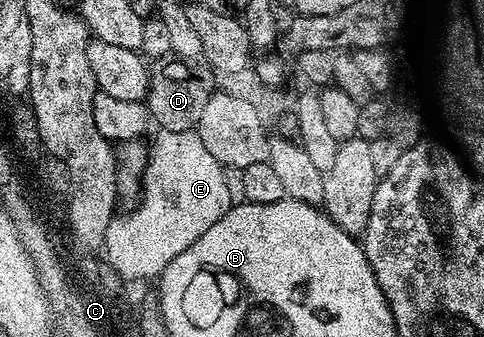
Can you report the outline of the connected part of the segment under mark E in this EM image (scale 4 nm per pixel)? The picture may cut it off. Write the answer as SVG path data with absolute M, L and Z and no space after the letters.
M160 130L157 135L141 178L137 208L128 216L114 216L104 237L102 250L107 265L128 279L149 281L159 277L174 260L178 248L194 244L234 202L225 169L206 150L195 130Z

